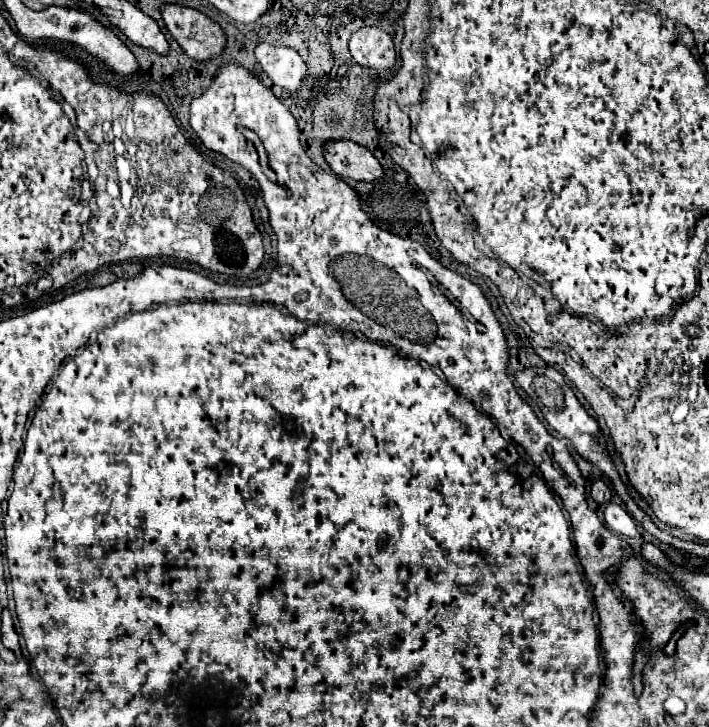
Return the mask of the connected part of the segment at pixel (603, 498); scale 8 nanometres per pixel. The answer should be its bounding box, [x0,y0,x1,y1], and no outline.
[590,481,610,503]

